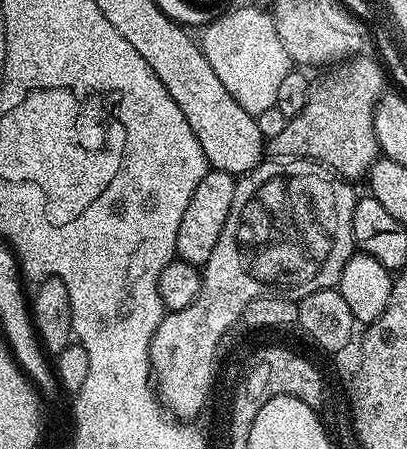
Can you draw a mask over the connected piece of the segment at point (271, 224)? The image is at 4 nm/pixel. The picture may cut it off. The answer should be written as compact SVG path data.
M267 158L253 171L238 177L233 190L233 206L229 206L229 218L225 218L225 226L221 226L221 238L217 238L217 246L213 246L213 254L209 254L207 263L202 265L203 282L197 298L192 304L185 306L185 310L167 312L151 339L151 371L154 387L166 407L178 417L190 416L196 408L199 408L200 400L203 400L204 393L207 392L208 381L211 381L213 367L211 361L215 359L216 349L223 340L221 338L235 323L238 325L242 321L243 311L249 302L260 301L263 296L287 297L290 300L300 301L303 297L313 294L313 290L325 290L338 285L341 270L345 270L345 262L349 262L349 258L357 251L353 238L353 210L357 192L351 188L354 188L352 181L338 176L318 160L300 160L298 158Z

